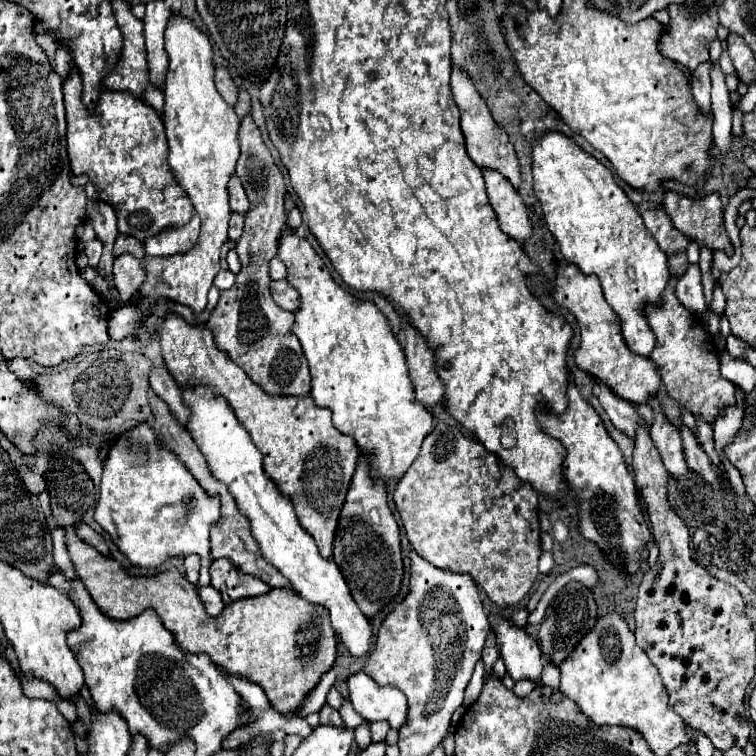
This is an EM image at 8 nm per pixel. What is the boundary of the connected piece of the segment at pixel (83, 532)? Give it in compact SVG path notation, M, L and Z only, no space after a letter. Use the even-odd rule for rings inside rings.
M80 522L80 524L78 524L78 536L80 536L84 542L88 542L90 546L94 546L100 554L104 554L104 556L108 556L108 554L110 554L110 550L108 550L108 546L106 546L104 538L102 538L94 528L90 528L88 524L84 524L84 522Z

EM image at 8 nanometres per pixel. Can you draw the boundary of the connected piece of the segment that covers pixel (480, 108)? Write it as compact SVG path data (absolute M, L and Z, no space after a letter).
M452 66L452 96L456 106L460 108L460 126L464 132L464 140L466 140L466 152L468 156L482 168L492 168L502 172L512 184L514 188L520 186L520 166L514 154L514 146L510 144L506 132L492 120L492 114L486 106L486 102L482 100L482 96L478 94L478 90L474 88L472 78L468 76L468 72L460 66Z

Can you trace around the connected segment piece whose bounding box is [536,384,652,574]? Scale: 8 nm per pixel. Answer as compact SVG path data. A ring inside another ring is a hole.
M568 384L568 408L562 414L554 414L540 404L536 412L536 420L538 420L538 426L548 436L560 440L562 446L566 448L562 468L564 468L566 480L580 496L580 512L578 512L580 532L588 540L596 542L608 558L614 558L614 562L622 562L626 570L634 574L638 570L644 544L652 536L640 512L634 476L628 472L620 448L608 436L602 424L602 418L580 396L578 386ZM616 558L622 558L622 560L616 560Z

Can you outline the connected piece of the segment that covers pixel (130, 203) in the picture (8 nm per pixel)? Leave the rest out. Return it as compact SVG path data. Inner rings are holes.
M74 66L64 80L62 92L72 174L86 174L96 186L98 196L116 208L118 232L144 240L170 224L186 224L194 214L194 206L186 200L186 192L182 192L182 186L166 162L166 132L162 116L144 100L130 96L130 92L110 90L102 90L98 104L90 112L82 102L82 80Z

